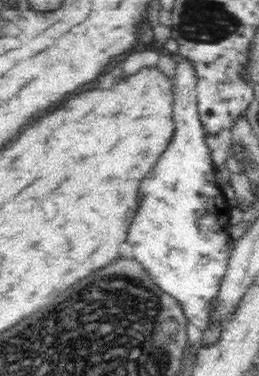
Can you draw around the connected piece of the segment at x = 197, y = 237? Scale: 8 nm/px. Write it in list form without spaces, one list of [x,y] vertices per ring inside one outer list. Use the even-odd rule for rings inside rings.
[[[175,56],[176,68],[174,68],[176,104],[176,140],[172,140],[172,146],[168,152],[164,152],[164,160],[156,166],[156,176],[144,184],[144,196],[140,196],[140,216],[136,218],[136,224],[132,224],[130,232],[130,244],[134,246],[136,258],[156,276],[156,282],[162,290],[172,293],[180,299],[188,311],[188,320],[196,326],[204,328],[209,321],[210,298],[219,292],[219,285],[228,268],[231,250],[228,249],[228,215],[232,206],[224,198],[220,186],[216,183],[214,173],[216,166],[211,157],[211,150],[204,140],[204,133],[197,115],[197,88],[198,75],[196,63],[190,58]]]

